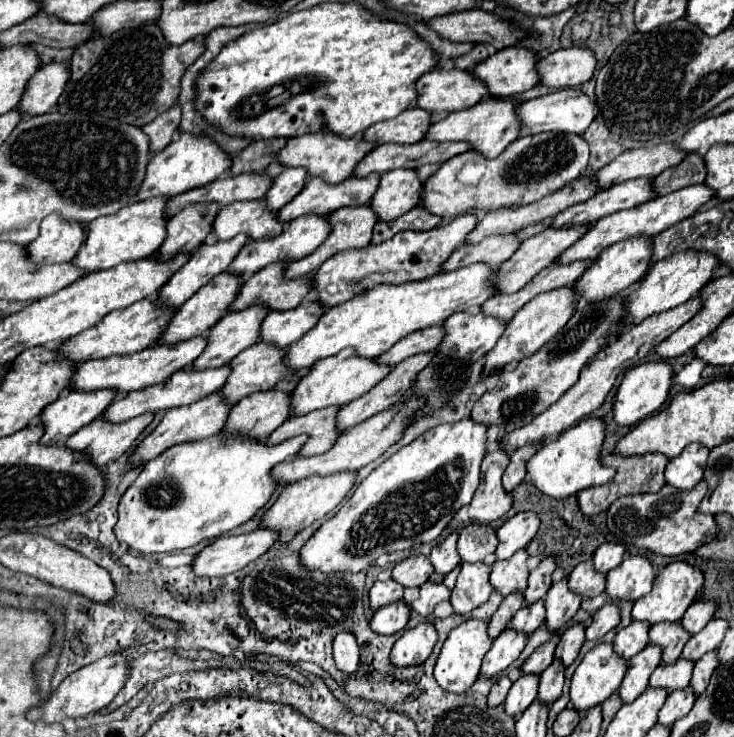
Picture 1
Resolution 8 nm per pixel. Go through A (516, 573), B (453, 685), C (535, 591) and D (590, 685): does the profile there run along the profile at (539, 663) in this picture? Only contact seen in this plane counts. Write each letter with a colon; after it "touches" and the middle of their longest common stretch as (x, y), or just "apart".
A: apart
B: apart
C: apart
D: apart

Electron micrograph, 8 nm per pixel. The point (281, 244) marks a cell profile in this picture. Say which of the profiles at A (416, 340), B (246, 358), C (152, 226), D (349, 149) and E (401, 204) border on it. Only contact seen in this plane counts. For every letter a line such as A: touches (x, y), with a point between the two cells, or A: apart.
A: apart
B: apart
C: apart
D: apart
E: apart

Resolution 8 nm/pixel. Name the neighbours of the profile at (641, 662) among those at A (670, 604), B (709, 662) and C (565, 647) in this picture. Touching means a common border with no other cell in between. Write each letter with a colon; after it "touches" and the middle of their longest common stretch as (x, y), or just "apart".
A: apart
B: apart
C: apart

